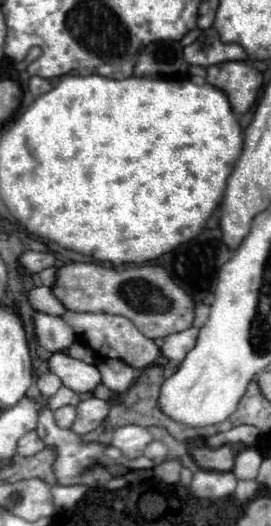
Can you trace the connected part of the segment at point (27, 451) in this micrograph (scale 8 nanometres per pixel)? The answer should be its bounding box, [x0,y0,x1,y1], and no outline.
[16,432,44,456]

